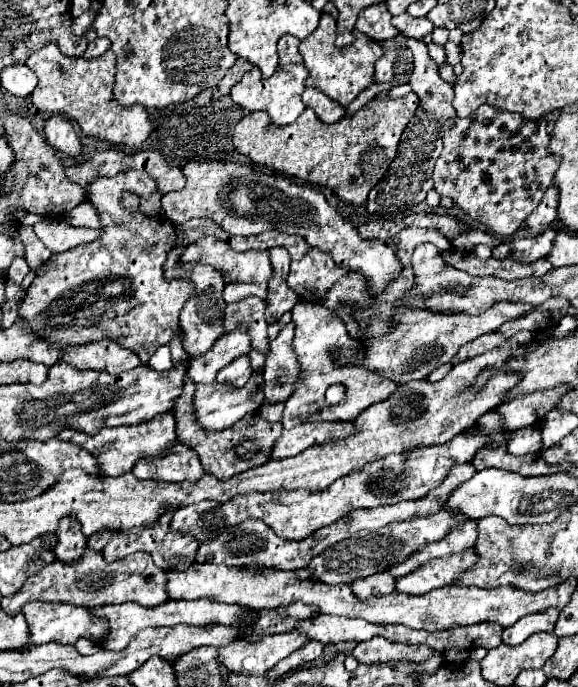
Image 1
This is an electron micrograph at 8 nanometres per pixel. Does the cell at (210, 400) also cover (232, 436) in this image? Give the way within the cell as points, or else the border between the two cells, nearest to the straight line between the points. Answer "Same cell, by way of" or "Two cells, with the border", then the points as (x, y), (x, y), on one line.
Two cells, with the border (197, 385), (194, 397), (192, 398), (192, 404), (195, 408), (197, 423), (205, 431), (211, 432), (232, 427), (237, 421), (240, 421), (248, 414)

